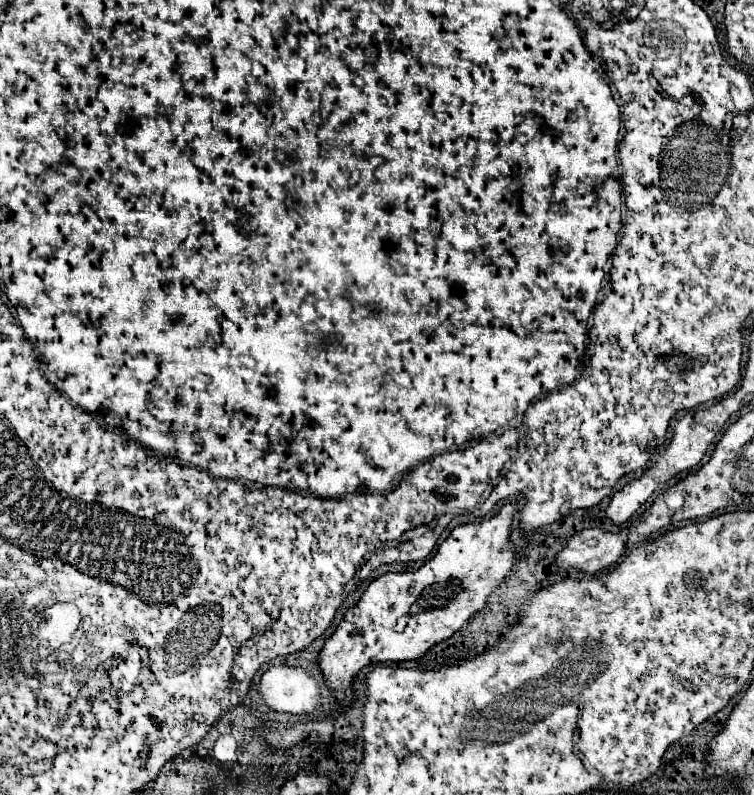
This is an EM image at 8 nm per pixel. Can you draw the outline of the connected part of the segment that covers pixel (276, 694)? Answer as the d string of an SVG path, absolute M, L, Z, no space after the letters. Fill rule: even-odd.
M285 665L269 667L261 677L263 701L279 711L291 715L309 715L311 707L317 707L319 687L313 677L303 669L291 669Z

